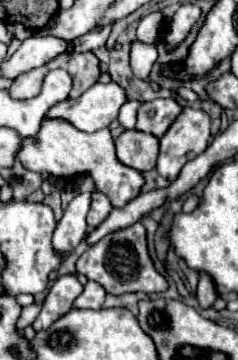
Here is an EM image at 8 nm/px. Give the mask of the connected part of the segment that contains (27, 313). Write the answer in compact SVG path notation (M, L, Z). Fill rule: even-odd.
M32 304L32 306L22 308L22 314L20 314L18 322L16 322L16 328L18 328L18 330L24 330L28 324L34 322L34 318L38 316L38 312L40 312L40 304Z

